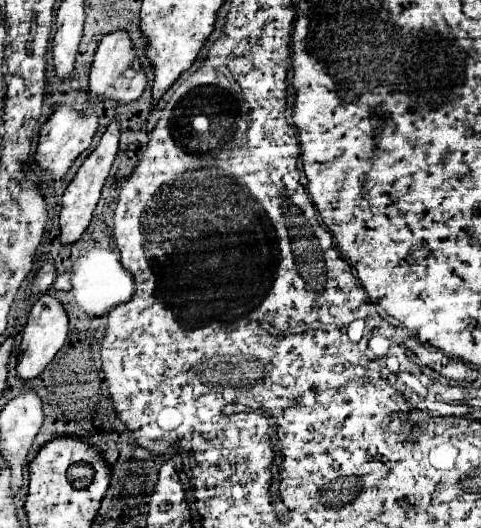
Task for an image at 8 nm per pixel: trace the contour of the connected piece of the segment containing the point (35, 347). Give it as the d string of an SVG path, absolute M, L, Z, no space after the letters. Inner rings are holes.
M40 295L40 299L34 303L28 323L24 327L22 343L20 343L20 355L18 355L18 377L20 379L34 379L38 377L44 367L54 359L54 355L62 349L68 335L68 313L64 305L54 295Z

